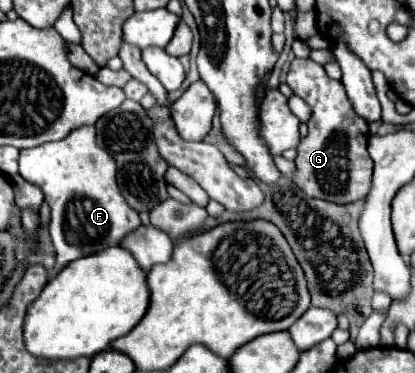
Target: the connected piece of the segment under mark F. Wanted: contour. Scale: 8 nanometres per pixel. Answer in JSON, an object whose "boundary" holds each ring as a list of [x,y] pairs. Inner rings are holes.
{"boundary":[[[93,126],[75,128],[75,130],[69,132],[67,138],[63,138],[59,142],[45,142],[41,146],[21,150],[19,164],[23,164],[23,170],[19,170],[19,174],[27,182],[33,182],[33,184],[41,186],[41,190],[45,194],[45,200],[51,206],[49,230],[51,230],[53,246],[57,250],[55,272],[59,272],[67,262],[73,262],[77,258],[95,254],[95,252],[105,250],[109,246],[117,246],[125,234],[129,234],[131,230],[137,230],[141,226],[139,214],[131,206],[127,206],[125,198],[119,192],[115,160],[109,152],[105,152],[101,146],[97,146]]]}

